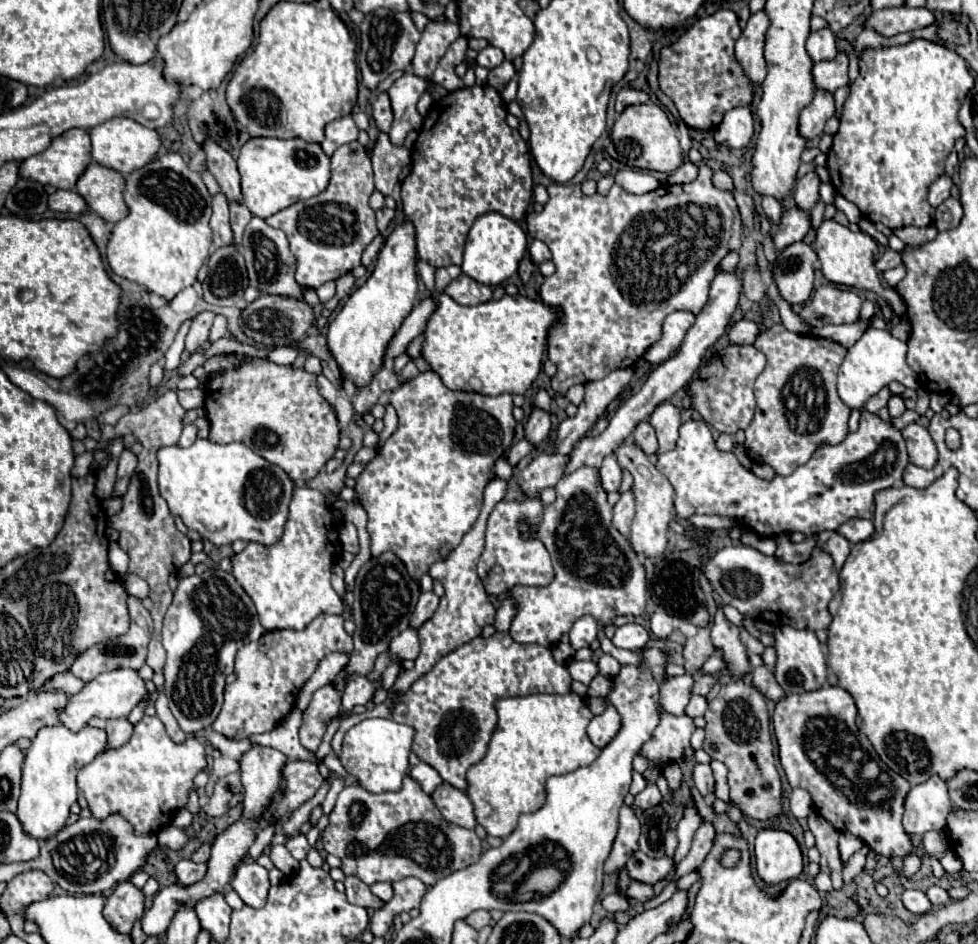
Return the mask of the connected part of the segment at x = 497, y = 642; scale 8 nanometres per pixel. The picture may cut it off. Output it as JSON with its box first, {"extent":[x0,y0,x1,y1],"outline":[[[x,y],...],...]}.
{"extent":[391,633,571,791],"outline":[[[495,633],[487,639],[477,637],[445,655],[409,687],[391,717],[397,723],[411,723],[415,729],[413,751],[419,759],[431,765],[445,783],[465,791],[469,785],[465,775],[473,763],[485,757],[489,739],[497,727],[497,699],[531,693],[563,695],[569,691],[571,675],[565,665],[553,659],[551,649],[521,645],[509,633]]]}

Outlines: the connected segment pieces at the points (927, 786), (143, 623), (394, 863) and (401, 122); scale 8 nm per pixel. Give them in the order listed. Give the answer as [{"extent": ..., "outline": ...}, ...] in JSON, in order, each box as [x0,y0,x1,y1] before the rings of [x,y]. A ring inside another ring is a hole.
[{"extent":[903,775,951,833],"outline":[[[933,775],[929,781],[911,787],[905,799],[903,827],[907,833],[939,831],[945,827],[951,801],[947,795],[947,783]]]},{"extent":[71,597,153,681],"outline":[[[129,597],[127,599],[127,607],[129,607],[129,617],[131,617],[131,625],[129,631],[125,635],[119,635],[117,639],[109,639],[105,643],[97,643],[93,647],[89,647],[87,651],[83,651],[75,663],[71,665],[71,673],[83,681],[91,681],[95,679],[99,673],[103,671],[113,671],[113,669],[141,669],[145,665],[145,657],[147,657],[147,643],[151,639],[153,633],[153,619],[149,615],[149,611],[141,605],[141,599],[137,597]]]},{"extent":[321,777,481,885],"outline":[[[405,777],[401,791],[395,793],[375,795],[361,785],[347,785],[337,797],[321,839],[325,851],[341,859],[343,873],[355,875],[367,885],[405,877],[417,877],[425,885],[435,885],[441,877],[469,867],[481,857],[477,833],[447,823],[431,797],[411,777]]]},{"extent":[387,71,431,145],"outline":[[[405,71],[405,75],[399,77],[387,91],[395,113],[395,121],[389,131],[389,139],[393,145],[403,145],[409,131],[421,129],[423,117],[417,113],[415,105],[419,97],[427,91],[429,83],[431,79],[421,79],[419,75],[413,75],[413,71]]]}]

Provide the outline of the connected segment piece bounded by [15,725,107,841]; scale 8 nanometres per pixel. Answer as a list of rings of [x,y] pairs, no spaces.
[[[65,725],[43,727],[33,739],[25,763],[23,763],[23,783],[17,807],[17,819],[23,831],[35,839],[49,839],[61,827],[65,827],[69,809],[77,801],[77,771],[91,763],[101,751],[107,749],[107,733],[95,727],[83,727],[79,733],[69,731]]]

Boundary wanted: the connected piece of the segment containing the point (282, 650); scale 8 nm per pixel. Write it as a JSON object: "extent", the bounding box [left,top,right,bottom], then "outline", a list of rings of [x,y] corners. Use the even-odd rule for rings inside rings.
{"extent":[213,615,353,739],"outline":[[[319,615],[303,631],[267,631],[259,641],[243,645],[235,657],[235,681],[225,685],[225,703],[213,723],[213,731],[227,739],[247,739],[275,729],[295,705],[303,683],[319,661],[333,651],[353,651],[353,641],[343,629],[341,615]]]}

